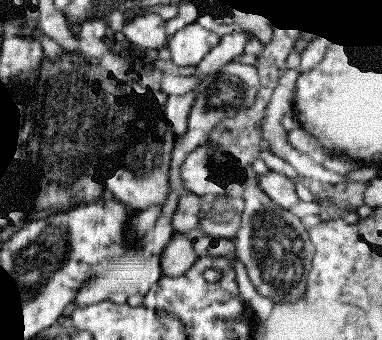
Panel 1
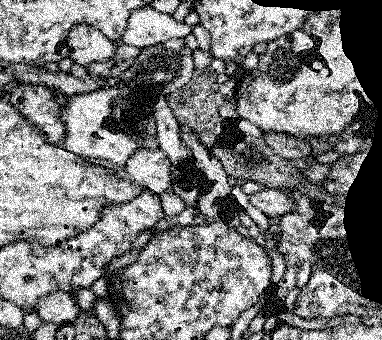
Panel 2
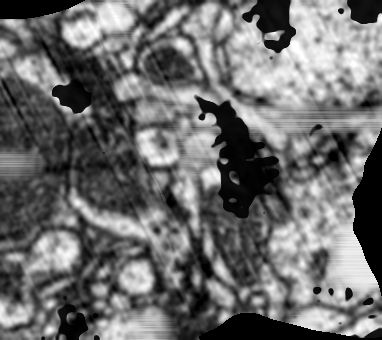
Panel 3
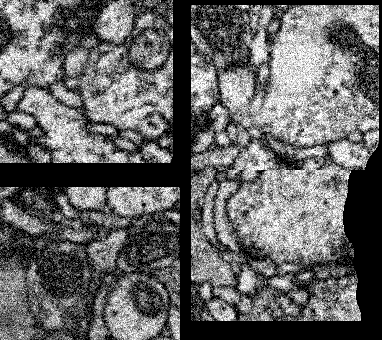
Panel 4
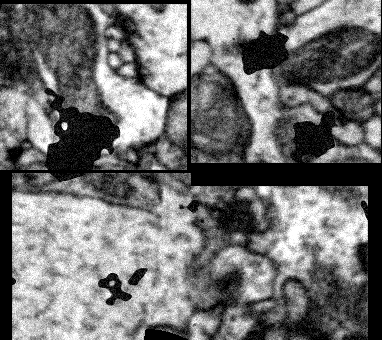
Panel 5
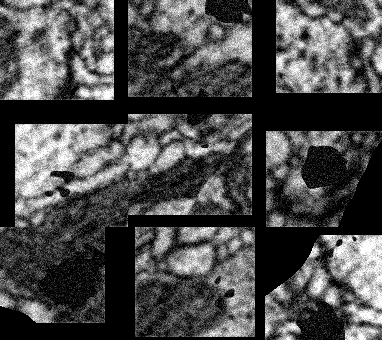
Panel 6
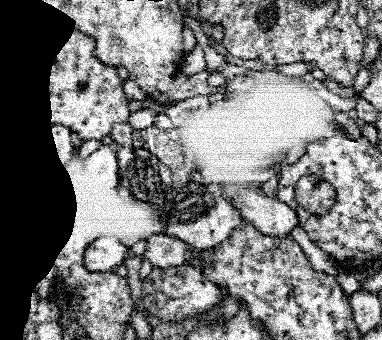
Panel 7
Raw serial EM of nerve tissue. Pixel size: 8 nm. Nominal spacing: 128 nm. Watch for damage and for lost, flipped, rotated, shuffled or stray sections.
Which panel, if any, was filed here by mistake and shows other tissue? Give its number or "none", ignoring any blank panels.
5

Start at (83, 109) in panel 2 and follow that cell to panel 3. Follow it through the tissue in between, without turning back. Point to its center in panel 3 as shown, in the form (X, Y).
(158, 147)

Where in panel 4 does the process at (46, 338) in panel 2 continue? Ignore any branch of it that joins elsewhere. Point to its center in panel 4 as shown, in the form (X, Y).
(11, 100)

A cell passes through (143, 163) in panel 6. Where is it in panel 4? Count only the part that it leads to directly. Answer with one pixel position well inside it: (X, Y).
(136, 196)

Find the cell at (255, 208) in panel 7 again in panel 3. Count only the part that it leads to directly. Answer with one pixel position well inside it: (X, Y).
(138, 278)

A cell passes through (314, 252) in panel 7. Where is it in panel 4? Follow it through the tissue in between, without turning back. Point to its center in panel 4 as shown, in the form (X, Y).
(75, 60)

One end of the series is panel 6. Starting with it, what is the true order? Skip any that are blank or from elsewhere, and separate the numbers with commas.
6, 3, 1, 4, 7, 2

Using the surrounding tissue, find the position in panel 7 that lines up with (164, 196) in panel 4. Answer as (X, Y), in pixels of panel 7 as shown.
(101, 176)

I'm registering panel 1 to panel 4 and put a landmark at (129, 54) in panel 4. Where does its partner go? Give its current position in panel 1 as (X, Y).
(198, 272)

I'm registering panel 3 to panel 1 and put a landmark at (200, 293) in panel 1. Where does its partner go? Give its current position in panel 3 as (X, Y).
(174, 297)

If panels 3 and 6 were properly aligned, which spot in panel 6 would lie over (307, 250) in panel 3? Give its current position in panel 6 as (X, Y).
(209, 51)

